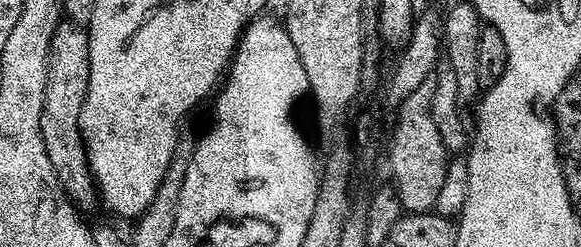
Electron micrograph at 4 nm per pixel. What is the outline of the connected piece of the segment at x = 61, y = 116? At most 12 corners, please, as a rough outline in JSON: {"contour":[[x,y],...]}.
{"contour":[[59,23],[46,64],[44,149],[79,212],[100,199],[80,133],[87,28]]}

